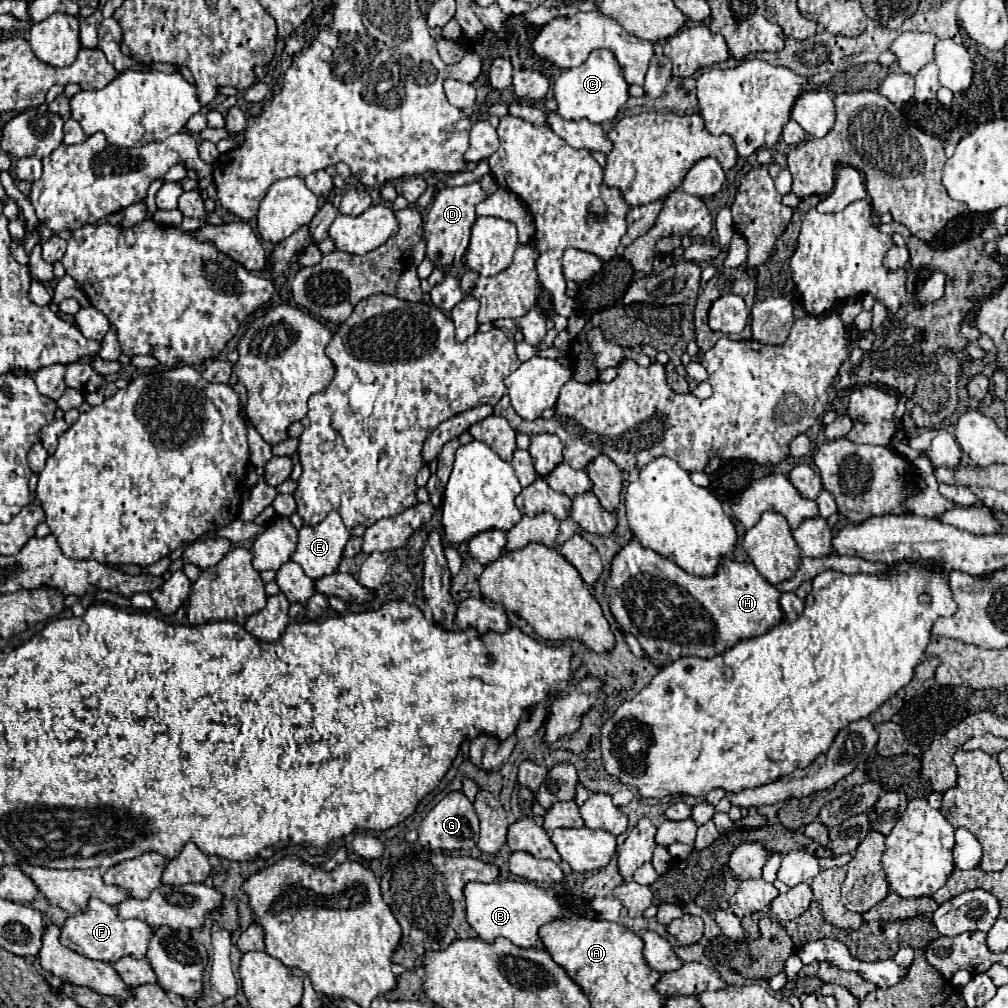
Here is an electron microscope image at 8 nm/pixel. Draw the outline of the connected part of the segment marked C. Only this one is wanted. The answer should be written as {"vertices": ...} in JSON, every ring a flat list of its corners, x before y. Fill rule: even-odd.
{"vertices":[[601,48,591,52,581,66,563,70,553,84,553,94,559,106,557,114,561,114,565,120,587,118,593,124,603,124,607,120,613,120,619,108,629,100,629,84,623,80,623,72,615,56]]}

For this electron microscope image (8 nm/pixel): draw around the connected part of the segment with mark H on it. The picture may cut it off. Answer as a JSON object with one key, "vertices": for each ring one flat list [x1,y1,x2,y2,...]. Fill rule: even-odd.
{"vertices":[[637,538,627,542,617,552,611,562,609,580,605,584,605,600,615,620,621,624,623,632,631,632,639,640,643,652,651,660,663,662,663,666,685,656,713,658,715,654,723,654,725,650,733,648,741,640,763,636,783,620,779,596,781,594,777,592,777,588,771,586,751,562,737,562,725,558,719,562,719,568,713,576,693,576,663,558,661,554,653,552,651,548,641,546]]}

